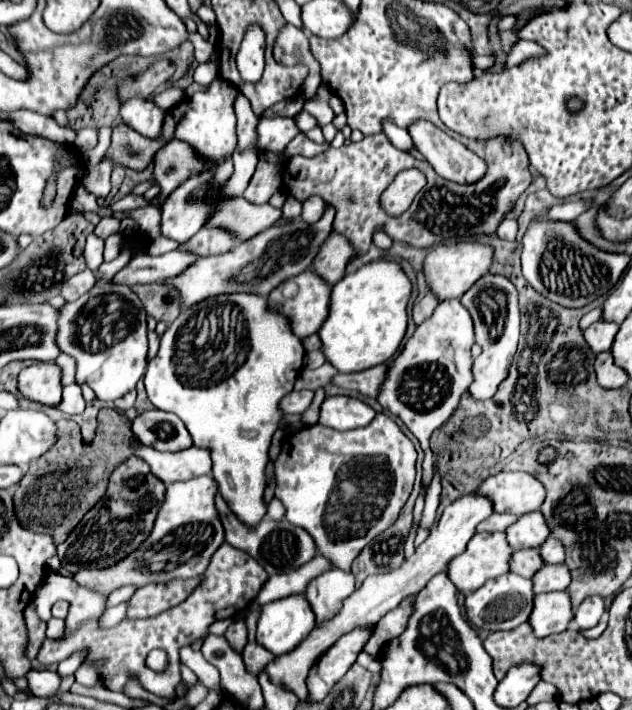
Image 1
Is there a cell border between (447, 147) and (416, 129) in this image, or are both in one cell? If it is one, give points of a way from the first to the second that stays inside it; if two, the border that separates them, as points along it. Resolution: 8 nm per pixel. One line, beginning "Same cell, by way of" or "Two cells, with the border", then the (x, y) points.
Same cell, by way of (439, 156)

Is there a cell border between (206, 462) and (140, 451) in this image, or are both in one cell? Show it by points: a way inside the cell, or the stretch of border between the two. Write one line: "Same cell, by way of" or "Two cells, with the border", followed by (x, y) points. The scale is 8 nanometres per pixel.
Same cell, by way of (199, 462)

